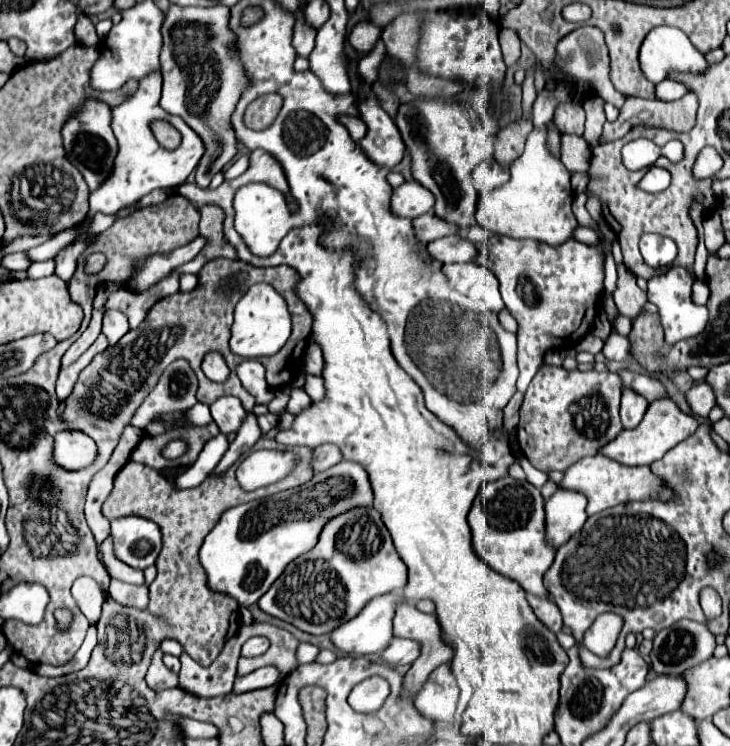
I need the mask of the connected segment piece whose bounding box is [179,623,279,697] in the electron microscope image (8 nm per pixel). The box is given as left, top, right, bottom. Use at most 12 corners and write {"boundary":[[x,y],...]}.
{"boundary":[[269,623],[241,624],[215,662],[180,656],[179,686],[202,697],[233,690],[241,644],[279,638]]}

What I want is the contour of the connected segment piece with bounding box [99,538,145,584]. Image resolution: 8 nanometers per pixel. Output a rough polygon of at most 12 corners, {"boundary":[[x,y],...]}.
{"boundary":[[111,538],[99,552],[111,578],[129,584],[145,584],[141,570],[135,570],[113,556]]}

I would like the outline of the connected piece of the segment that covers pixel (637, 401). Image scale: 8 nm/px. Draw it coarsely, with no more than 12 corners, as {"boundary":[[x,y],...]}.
{"boundary":[[629,388],[621,396],[623,428],[641,422],[649,402]]}

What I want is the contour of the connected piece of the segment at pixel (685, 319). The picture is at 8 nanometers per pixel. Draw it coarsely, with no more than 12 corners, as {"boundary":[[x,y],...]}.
{"boundary":[[671,266],[649,280],[669,344],[699,334],[707,308],[693,304],[693,274]]}

